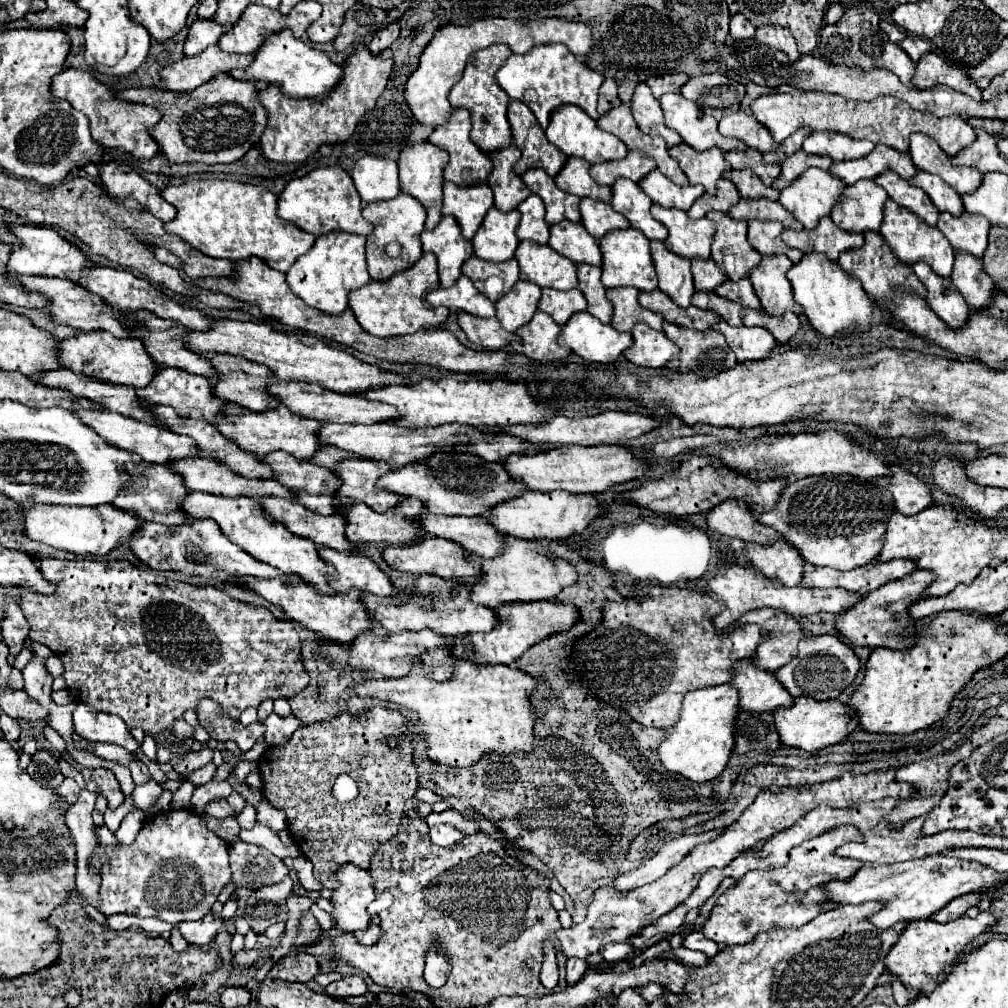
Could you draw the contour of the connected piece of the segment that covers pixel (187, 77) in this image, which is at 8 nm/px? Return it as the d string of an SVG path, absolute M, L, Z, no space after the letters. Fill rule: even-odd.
M216 44L200 52L200 56L184 56L178 62L170 62L160 68L160 80L166 90L190 92L220 72L230 72L232 68L246 68L252 62L252 54L228 54Z

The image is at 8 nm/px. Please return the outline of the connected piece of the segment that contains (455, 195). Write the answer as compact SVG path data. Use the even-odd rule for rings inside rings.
M444 182L442 214L444 216L450 214L458 220L464 238L472 240L488 208L492 206L494 206L494 198L492 198L492 190L488 184L458 186L452 182Z

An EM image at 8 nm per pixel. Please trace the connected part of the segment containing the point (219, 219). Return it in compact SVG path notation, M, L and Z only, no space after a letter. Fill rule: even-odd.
M188 180L178 186L166 186L162 198L178 210L176 218L164 224L164 230L212 258L236 262L258 256L270 268L288 272L296 258L306 254L316 240L316 236L296 228L292 222L278 218L276 196L264 186L232 180Z

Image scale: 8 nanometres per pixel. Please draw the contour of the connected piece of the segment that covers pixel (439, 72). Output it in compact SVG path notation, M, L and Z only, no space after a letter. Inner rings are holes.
M486 18L486 20L476 20L470 26L454 26L446 24L436 30L434 38L430 44L424 48L420 56L418 68L410 74L410 78L404 84L406 90L406 104L414 112L414 118L420 124L426 126L440 126L448 120L452 106L448 102L448 92L450 88L462 78L466 60L470 54L476 50L488 48L492 44L506 44L510 46L512 52L516 54L526 54L528 48L536 44L550 44L550 42L560 42L564 44L572 54L576 56L586 56L592 50L592 34L590 28L582 22L568 22L562 18L544 18L536 22L522 24L518 20L506 20L506 18Z

